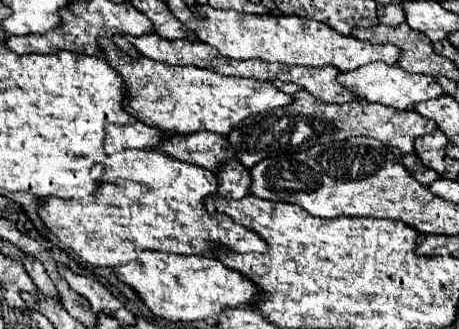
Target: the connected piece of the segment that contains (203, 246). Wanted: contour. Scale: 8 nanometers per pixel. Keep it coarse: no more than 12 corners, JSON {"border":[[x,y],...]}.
{"border":[[152,149],[100,161],[98,193],[44,197],[46,229],[94,267],[138,251],[266,243],[210,213],[216,175]]}

